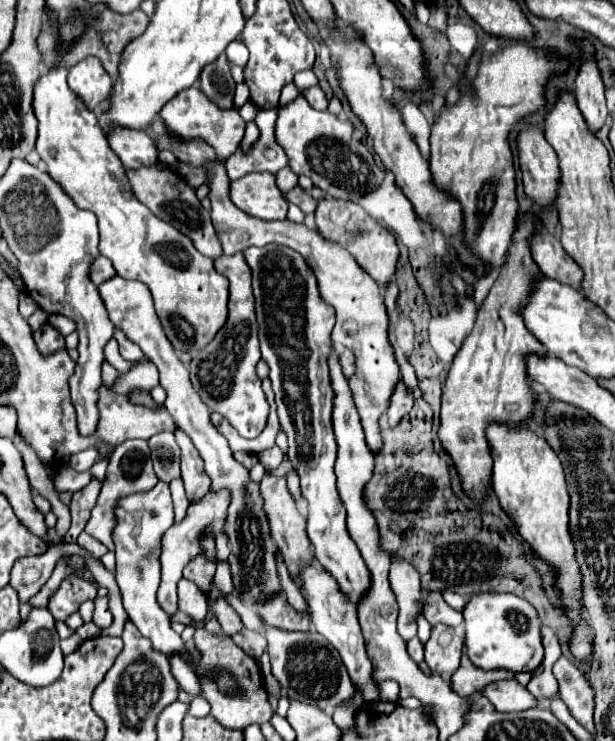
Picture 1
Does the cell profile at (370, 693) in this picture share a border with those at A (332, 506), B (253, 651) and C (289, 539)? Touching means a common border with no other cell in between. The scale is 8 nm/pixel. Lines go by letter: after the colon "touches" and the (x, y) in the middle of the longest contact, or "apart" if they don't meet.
A: touches (337, 581)
B: apart
C: touches (298, 571)

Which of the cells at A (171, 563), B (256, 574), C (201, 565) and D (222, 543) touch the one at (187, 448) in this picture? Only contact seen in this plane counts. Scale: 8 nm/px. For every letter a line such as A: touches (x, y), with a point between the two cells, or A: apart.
A: touches (202, 498)
B: touches (199, 455)
C: apart
D: apart

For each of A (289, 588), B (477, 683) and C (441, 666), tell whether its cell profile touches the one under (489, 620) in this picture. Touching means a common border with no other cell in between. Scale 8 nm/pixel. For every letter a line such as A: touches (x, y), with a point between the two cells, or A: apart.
A: apart
B: touches (484, 668)
C: touches (464, 642)

